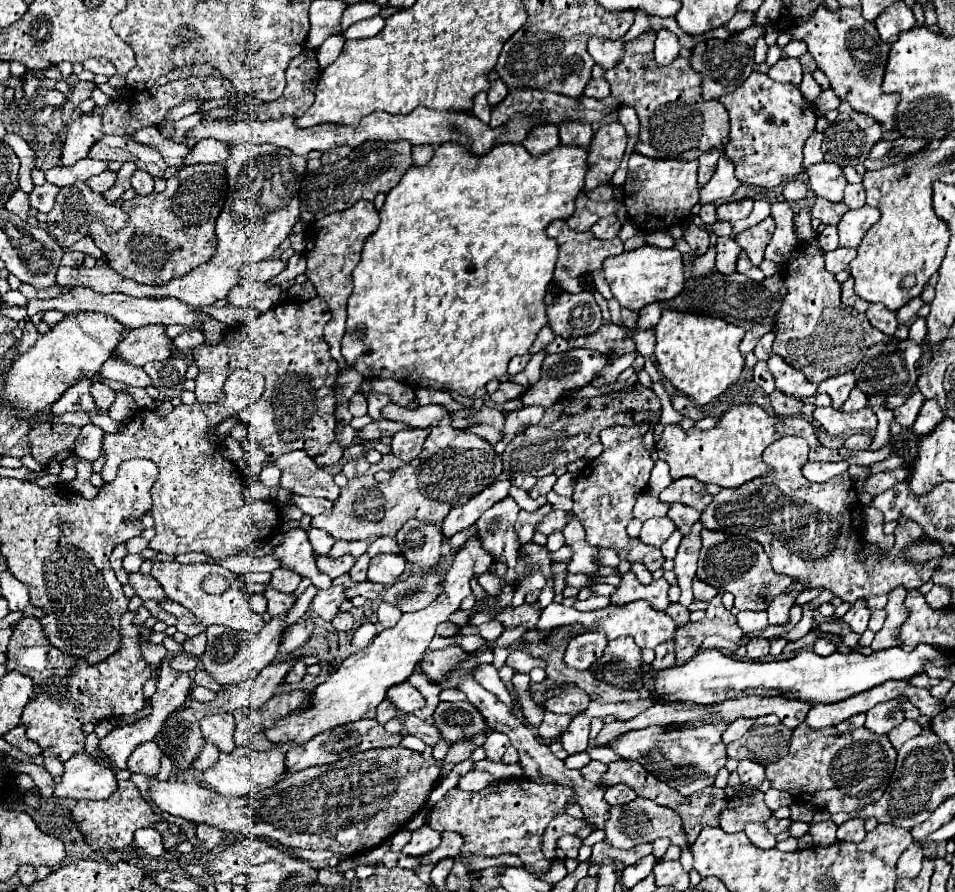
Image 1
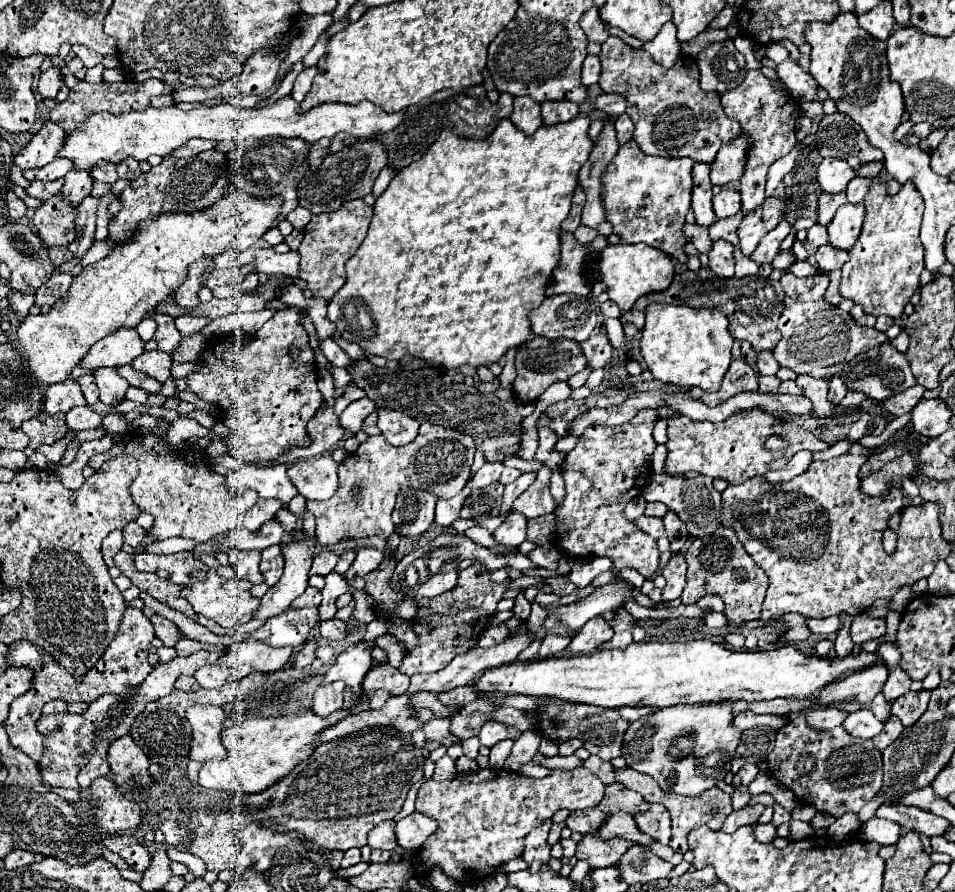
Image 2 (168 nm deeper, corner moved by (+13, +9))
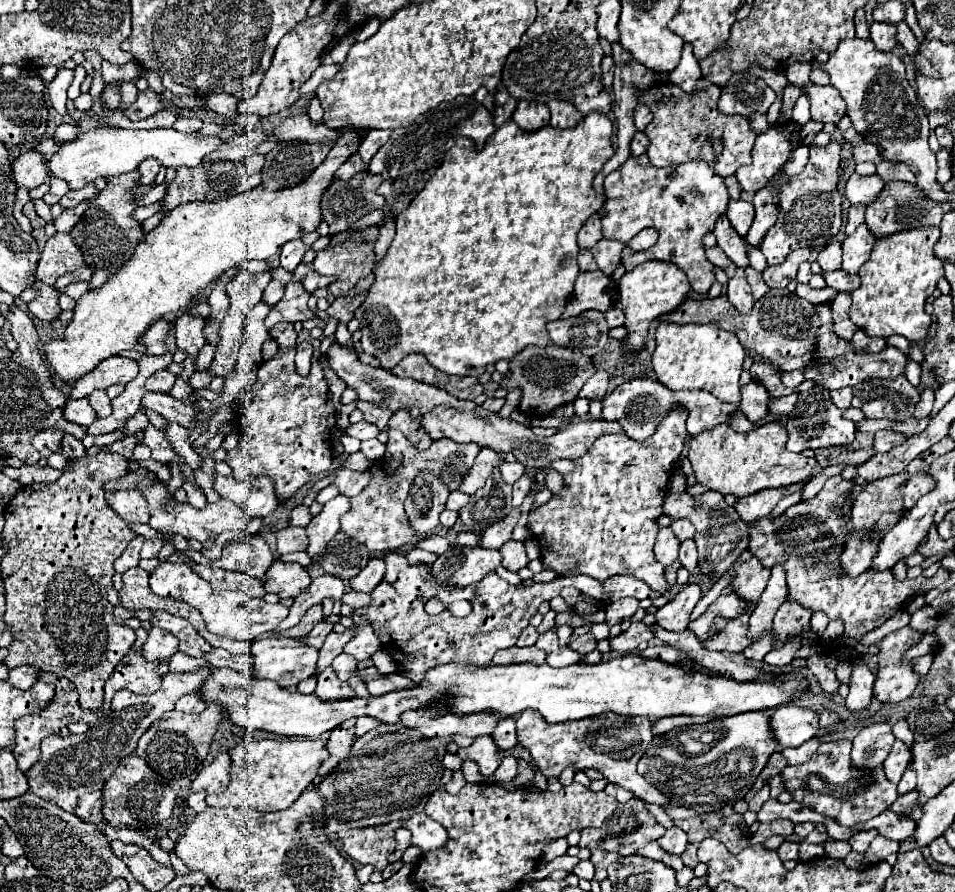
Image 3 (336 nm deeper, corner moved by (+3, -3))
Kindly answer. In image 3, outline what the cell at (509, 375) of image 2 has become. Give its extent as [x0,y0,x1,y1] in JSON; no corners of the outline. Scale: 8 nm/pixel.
[499,388,521,416]

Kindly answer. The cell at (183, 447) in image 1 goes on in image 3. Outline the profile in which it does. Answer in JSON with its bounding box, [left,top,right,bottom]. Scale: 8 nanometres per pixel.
[105,468,249,542]

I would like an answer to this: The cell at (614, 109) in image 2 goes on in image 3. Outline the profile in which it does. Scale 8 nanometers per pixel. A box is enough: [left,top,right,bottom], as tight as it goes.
[633,104,651,130]

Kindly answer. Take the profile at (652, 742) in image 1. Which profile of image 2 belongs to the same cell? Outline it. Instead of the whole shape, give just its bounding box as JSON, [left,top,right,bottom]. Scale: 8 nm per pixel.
[623,704,741,796]

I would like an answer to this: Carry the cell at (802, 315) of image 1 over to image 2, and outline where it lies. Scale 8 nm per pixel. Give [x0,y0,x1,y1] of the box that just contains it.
[773,274,889,378]

